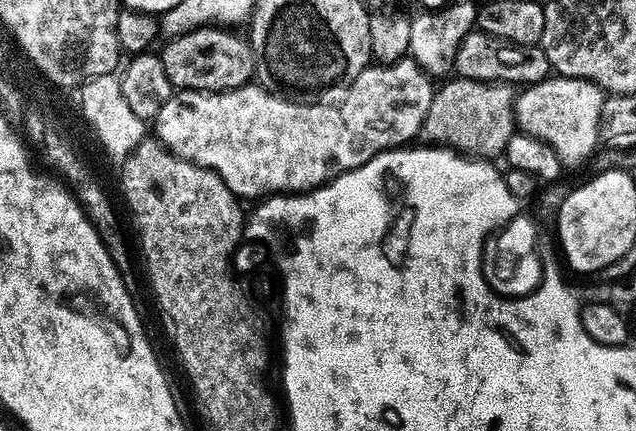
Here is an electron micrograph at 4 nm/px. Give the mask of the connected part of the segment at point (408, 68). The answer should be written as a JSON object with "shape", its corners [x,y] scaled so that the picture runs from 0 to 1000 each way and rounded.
{"shape":[[[634,137],[613,151],[583,148],[550,190],[550,218],[533,244],[487,244],[494,239],[451,230],[404,193],[351,216],[289,206],[275,213],[264,239],[252,248],[239,283],[239,309],[263,353],[338,399],[376,462],[410,462],[429,457],[432,448],[470,450],[495,439],[536,401],[568,392],[579,369],[607,346],[649,329],[664,306],[667,267],[673,267],[673,248],[679,248],[684,204],[684,190],[653,142]]]}

